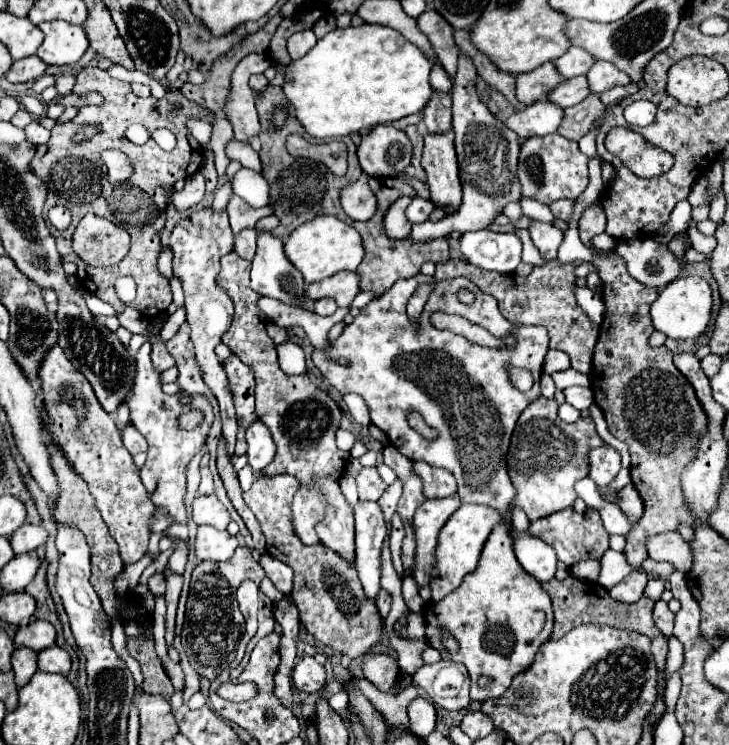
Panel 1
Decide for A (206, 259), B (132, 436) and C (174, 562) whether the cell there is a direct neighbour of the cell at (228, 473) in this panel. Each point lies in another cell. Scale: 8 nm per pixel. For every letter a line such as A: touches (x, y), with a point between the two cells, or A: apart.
A: touches (224, 449)
B: apart
C: apart

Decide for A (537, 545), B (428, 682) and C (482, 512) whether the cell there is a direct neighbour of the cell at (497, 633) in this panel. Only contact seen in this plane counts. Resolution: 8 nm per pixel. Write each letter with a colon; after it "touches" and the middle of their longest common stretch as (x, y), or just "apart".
A: touches (517, 557)
B: touches (467, 672)
C: touches (474, 568)

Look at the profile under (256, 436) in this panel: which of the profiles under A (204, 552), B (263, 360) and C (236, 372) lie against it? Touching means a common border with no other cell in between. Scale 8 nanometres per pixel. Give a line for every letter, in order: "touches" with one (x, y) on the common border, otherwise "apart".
A: apart
B: touches (274, 443)
C: touches (245, 435)

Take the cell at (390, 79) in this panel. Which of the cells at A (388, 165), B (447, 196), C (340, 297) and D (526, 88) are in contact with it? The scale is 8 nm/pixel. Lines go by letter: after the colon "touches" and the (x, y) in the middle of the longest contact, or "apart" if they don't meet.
A: touches (382, 124)
B: apart
C: apart
D: apart

